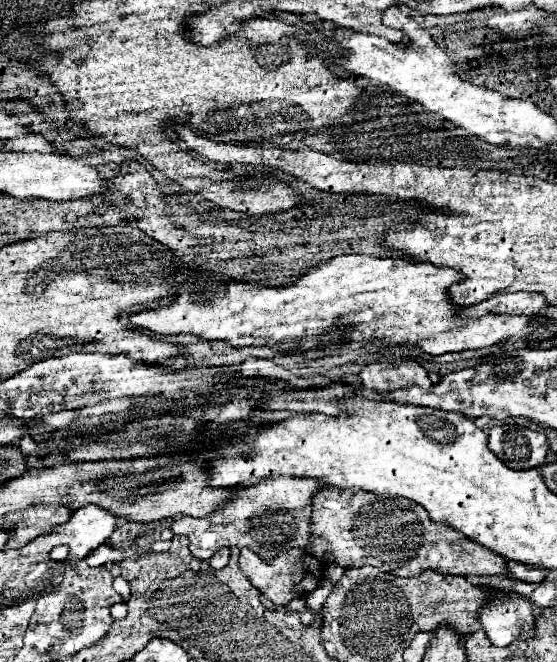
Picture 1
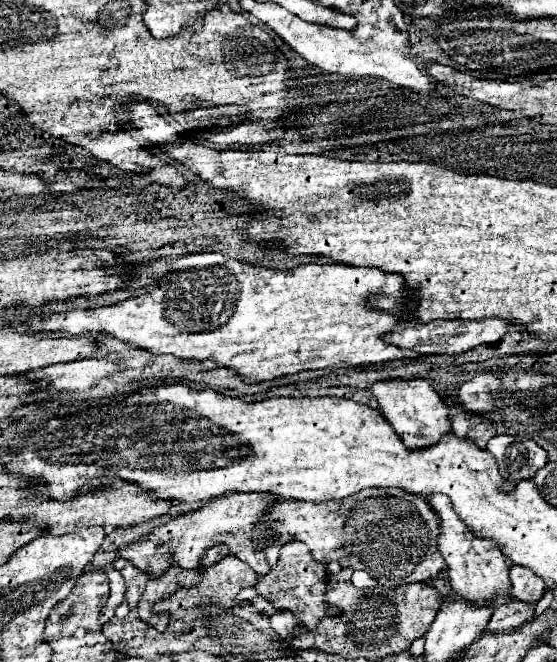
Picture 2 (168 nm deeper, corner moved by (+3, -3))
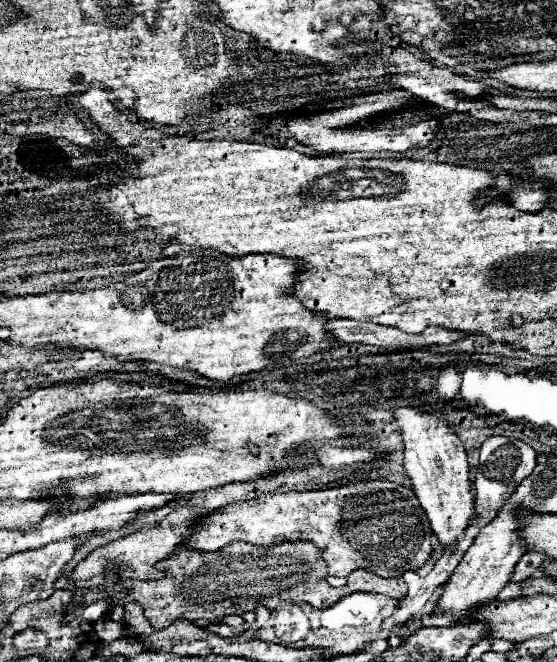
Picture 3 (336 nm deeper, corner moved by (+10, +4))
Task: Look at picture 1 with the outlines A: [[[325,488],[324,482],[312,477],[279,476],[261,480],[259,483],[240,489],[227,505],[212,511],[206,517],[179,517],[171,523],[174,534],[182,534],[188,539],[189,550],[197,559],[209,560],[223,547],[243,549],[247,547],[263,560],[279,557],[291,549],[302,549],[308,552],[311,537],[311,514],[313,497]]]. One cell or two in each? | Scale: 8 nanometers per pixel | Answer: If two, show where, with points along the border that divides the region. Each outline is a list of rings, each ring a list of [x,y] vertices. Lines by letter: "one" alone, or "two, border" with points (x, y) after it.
A: one

